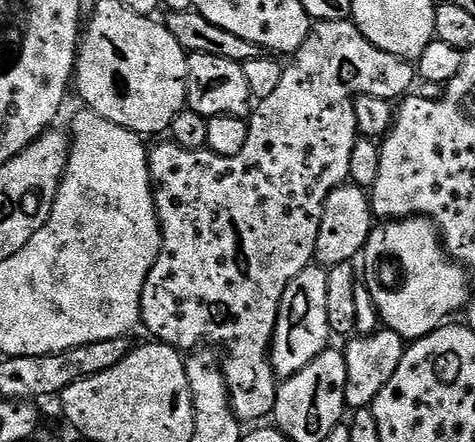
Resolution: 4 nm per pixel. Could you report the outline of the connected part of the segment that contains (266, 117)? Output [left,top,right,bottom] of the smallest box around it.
[139,20,417,422]

